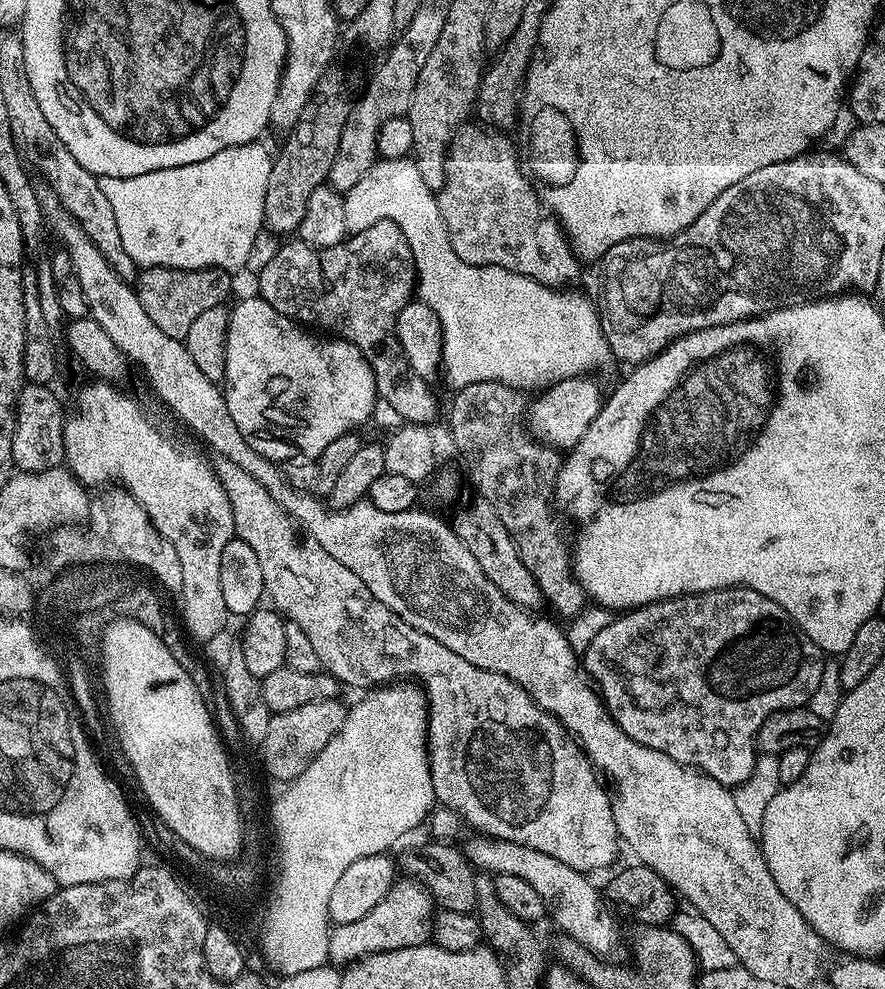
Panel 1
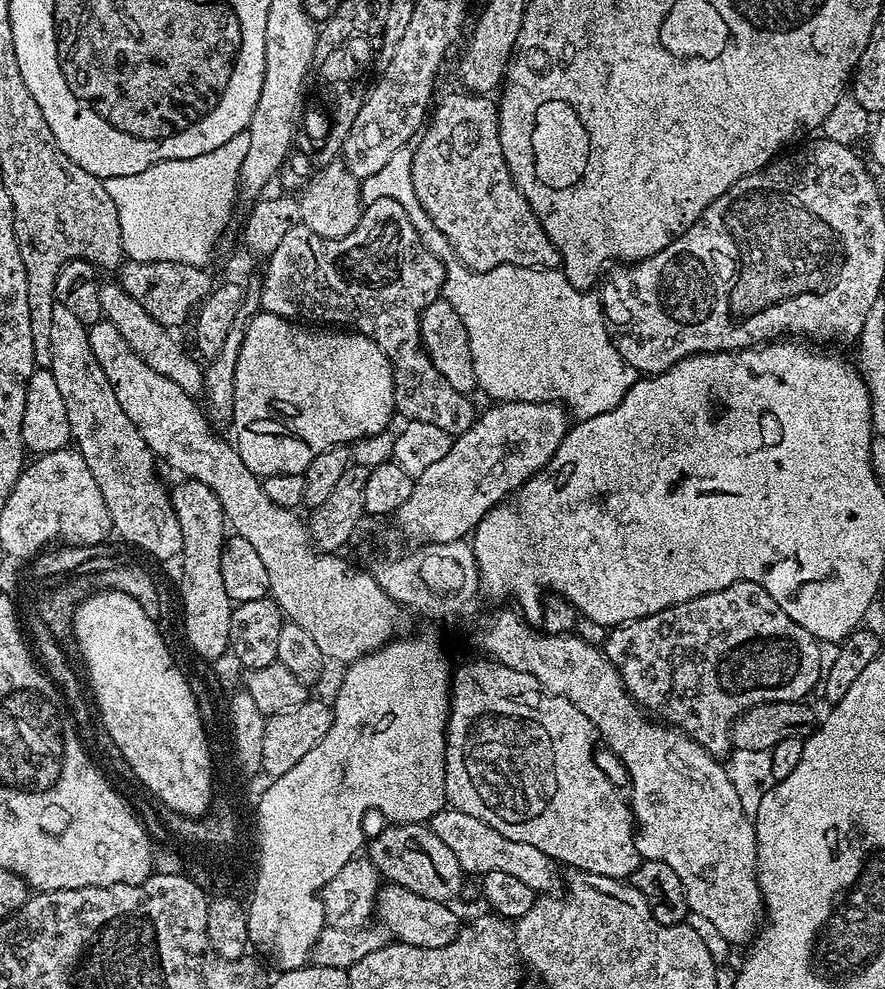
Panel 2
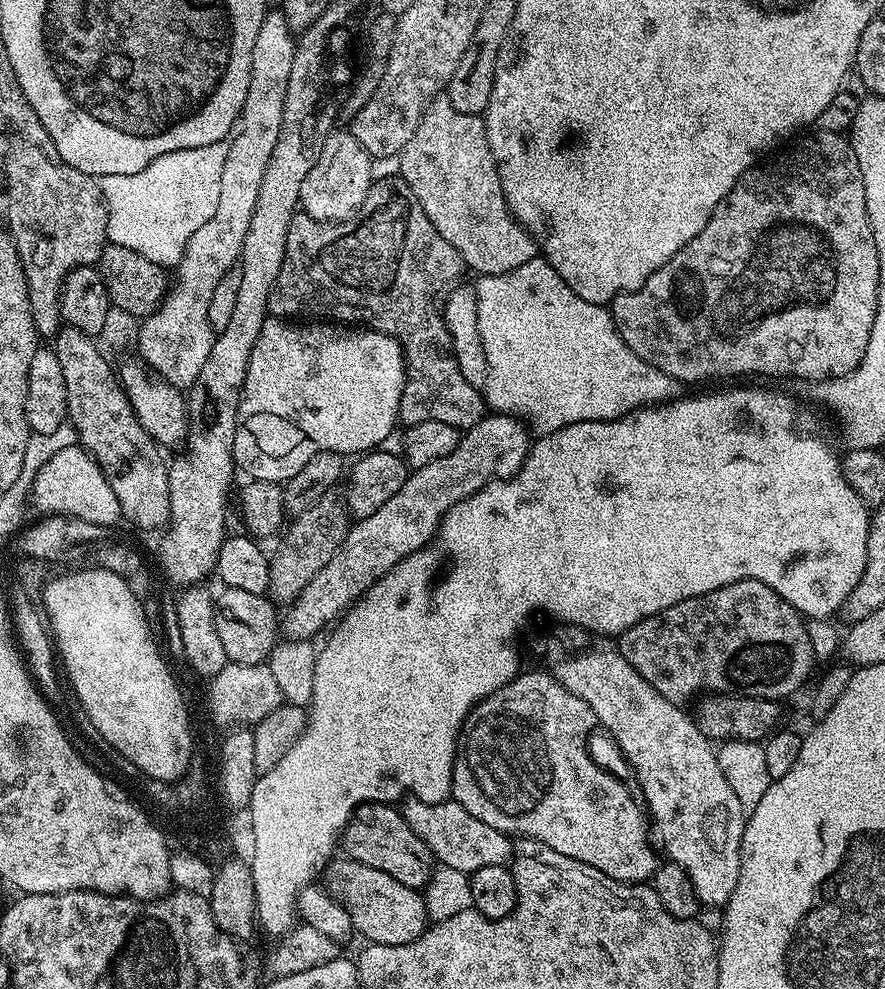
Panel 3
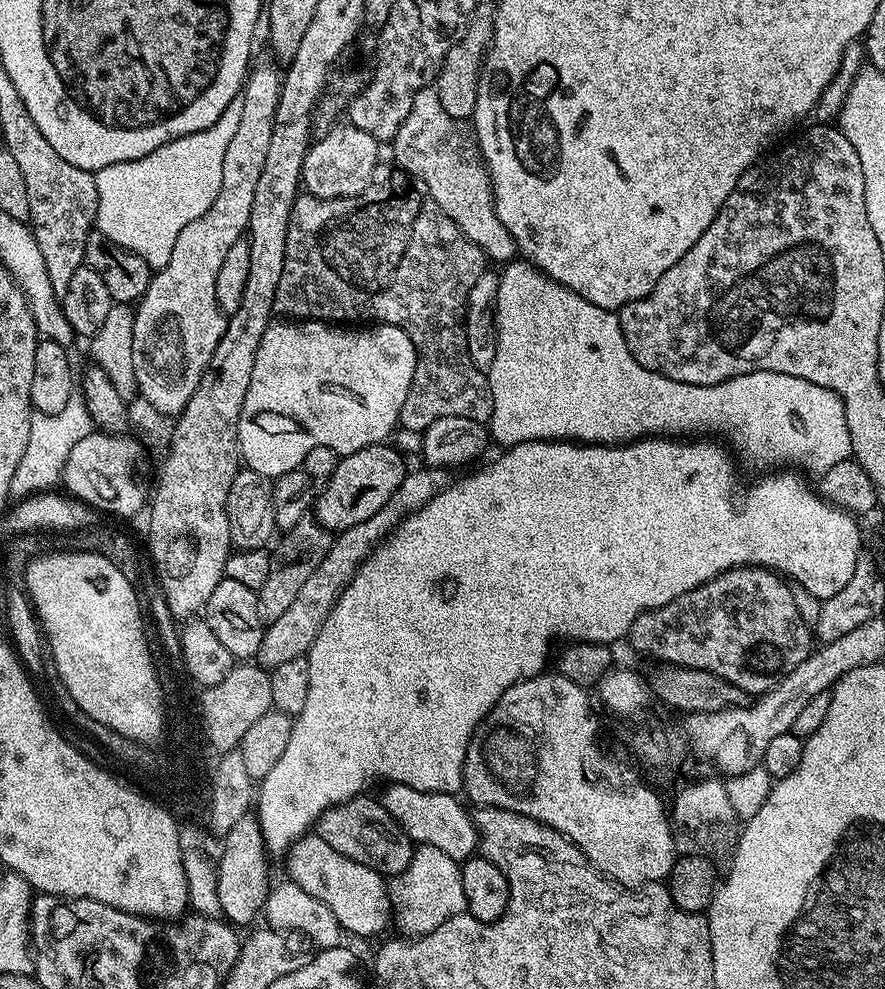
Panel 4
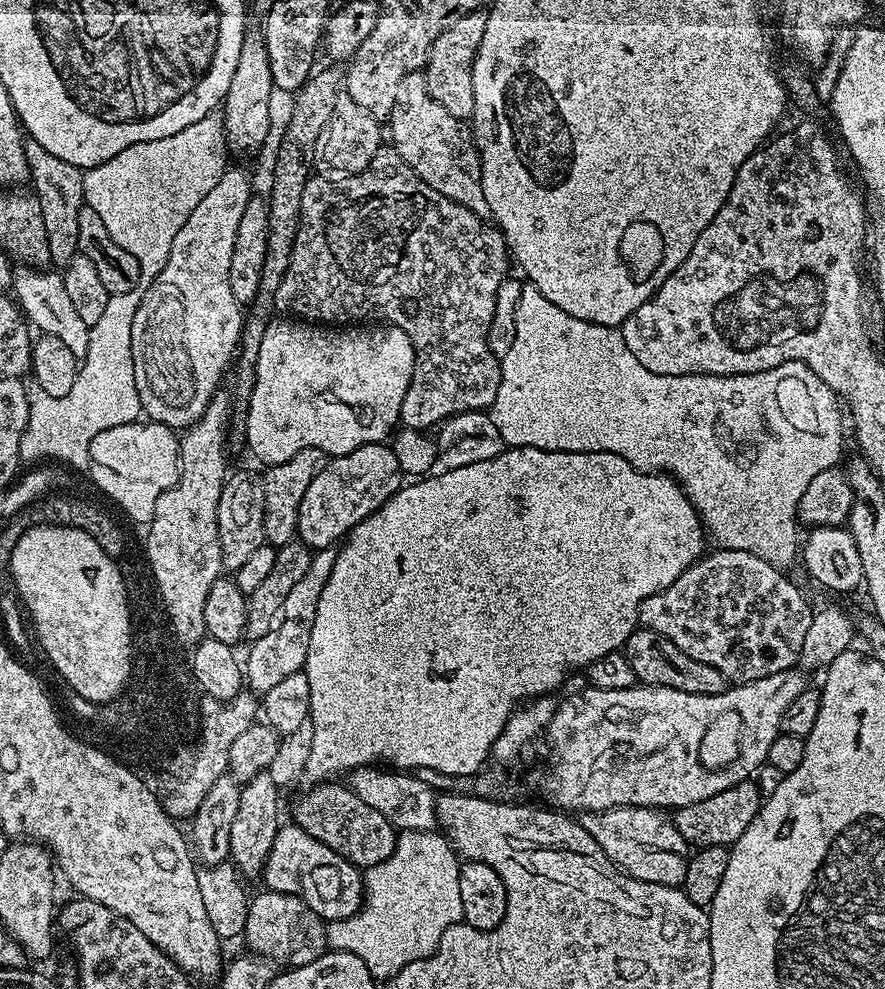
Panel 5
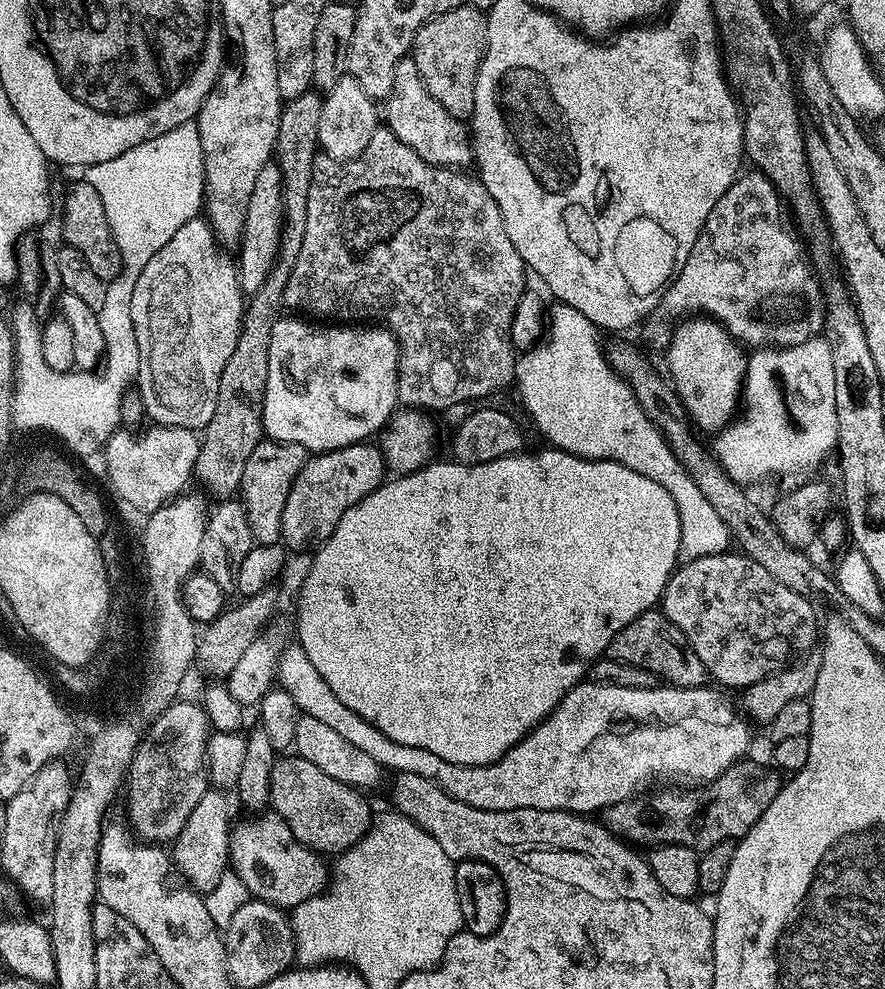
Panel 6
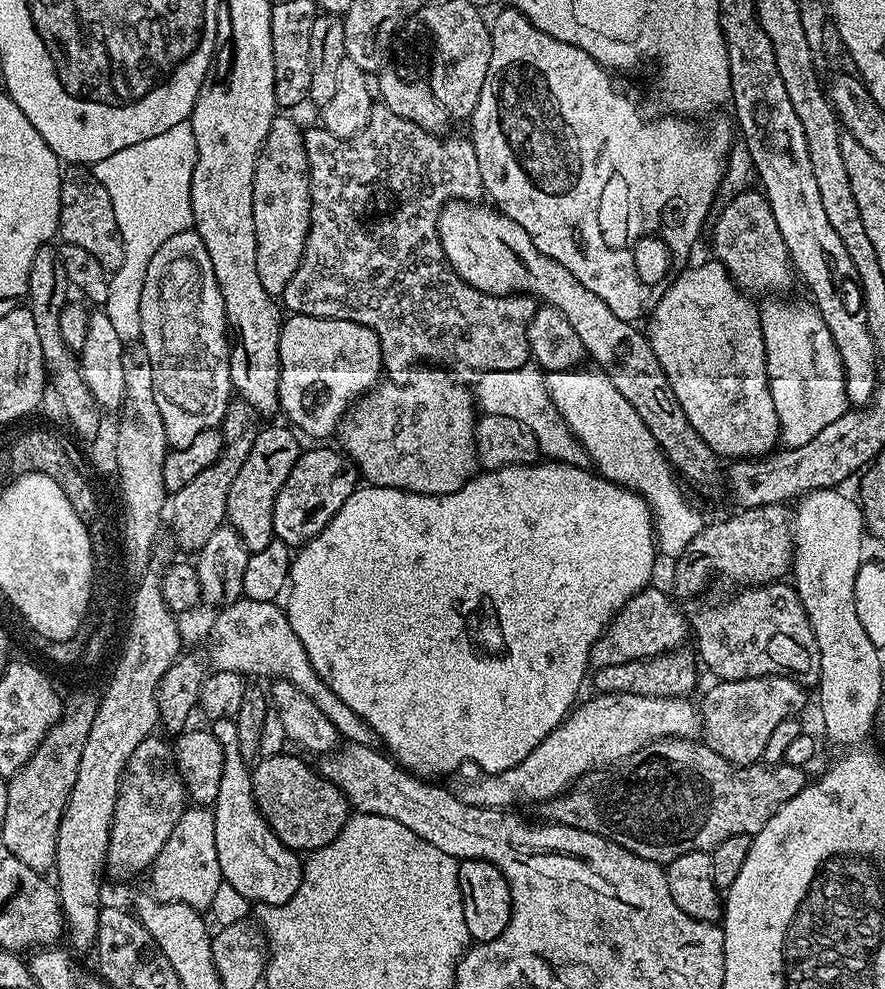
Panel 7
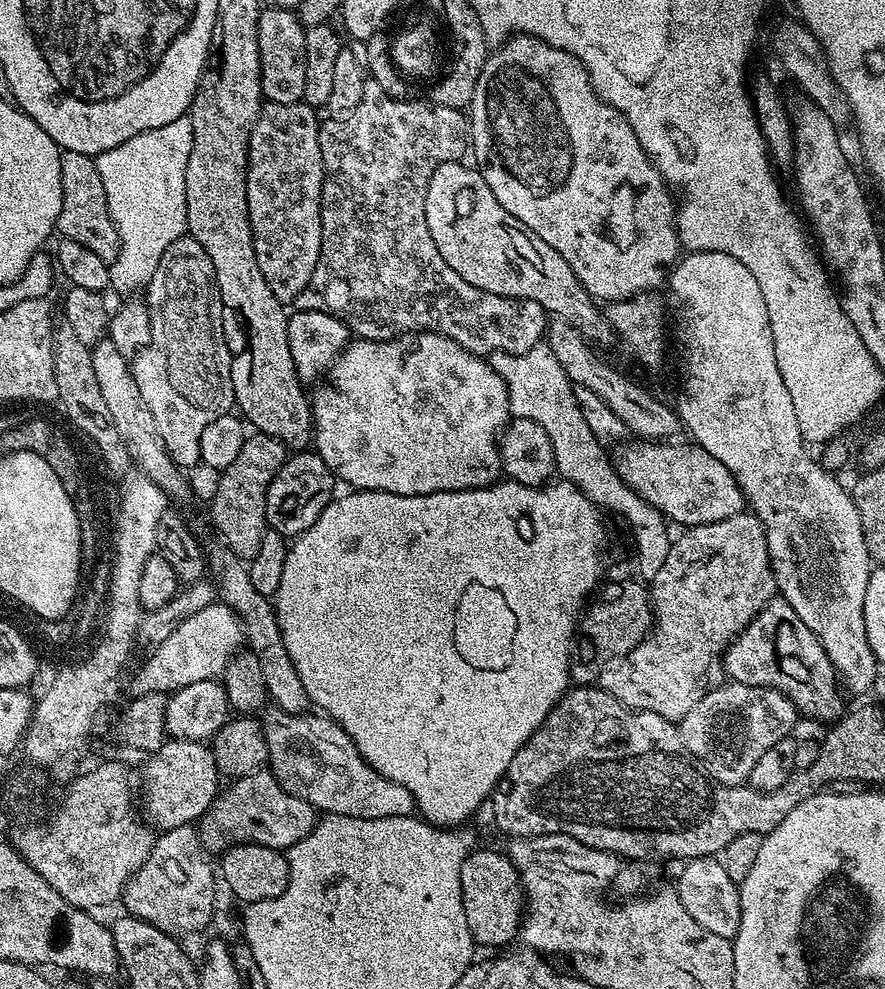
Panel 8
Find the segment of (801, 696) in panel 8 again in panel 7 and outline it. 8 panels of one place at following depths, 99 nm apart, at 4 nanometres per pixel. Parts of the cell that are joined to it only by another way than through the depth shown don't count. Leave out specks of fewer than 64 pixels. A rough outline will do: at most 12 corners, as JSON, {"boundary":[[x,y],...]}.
{"boundary":[[788,582],[744,586],[690,616],[717,681],[820,683]]}

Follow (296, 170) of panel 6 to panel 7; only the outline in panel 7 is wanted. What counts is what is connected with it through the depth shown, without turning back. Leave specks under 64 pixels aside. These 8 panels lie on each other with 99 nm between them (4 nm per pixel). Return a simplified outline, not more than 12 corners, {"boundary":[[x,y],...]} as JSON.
{"boundary":[[233,399],[224,449],[171,493],[178,547],[198,554],[225,523],[230,486],[258,431],[258,413]]}

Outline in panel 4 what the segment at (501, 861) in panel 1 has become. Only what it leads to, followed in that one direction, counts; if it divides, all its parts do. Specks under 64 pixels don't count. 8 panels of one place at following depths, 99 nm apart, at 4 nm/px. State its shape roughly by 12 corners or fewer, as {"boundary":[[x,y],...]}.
{"boundary":[[388,784],[382,803],[417,845],[458,862],[476,821],[450,792]]}

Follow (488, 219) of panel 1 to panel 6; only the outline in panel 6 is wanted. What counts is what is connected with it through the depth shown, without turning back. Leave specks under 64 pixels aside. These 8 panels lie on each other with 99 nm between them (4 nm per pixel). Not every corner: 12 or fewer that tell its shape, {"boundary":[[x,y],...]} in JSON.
{"boundary":[[411,55],[386,126],[427,164],[473,163],[469,125],[434,102]]}

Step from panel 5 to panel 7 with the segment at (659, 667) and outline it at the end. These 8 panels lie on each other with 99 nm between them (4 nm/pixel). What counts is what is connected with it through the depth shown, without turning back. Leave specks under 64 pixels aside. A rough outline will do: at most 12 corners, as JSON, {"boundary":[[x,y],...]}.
{"boundary":[[657,586],[632,596],[588,652],[593,669],[681,647],[690,624]]}

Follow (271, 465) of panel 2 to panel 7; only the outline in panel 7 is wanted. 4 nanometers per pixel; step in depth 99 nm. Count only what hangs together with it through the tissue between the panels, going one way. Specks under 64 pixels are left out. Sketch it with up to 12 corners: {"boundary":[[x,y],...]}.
{"boundary":[[289,315],[280,325],[280,412],[333,435],[382,380],[378,334]]}

